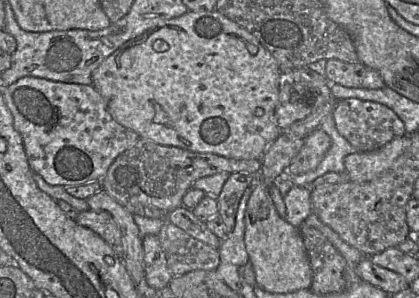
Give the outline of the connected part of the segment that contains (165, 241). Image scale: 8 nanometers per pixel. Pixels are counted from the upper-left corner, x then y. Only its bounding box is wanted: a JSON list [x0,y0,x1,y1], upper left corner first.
[158,220,219,277]

